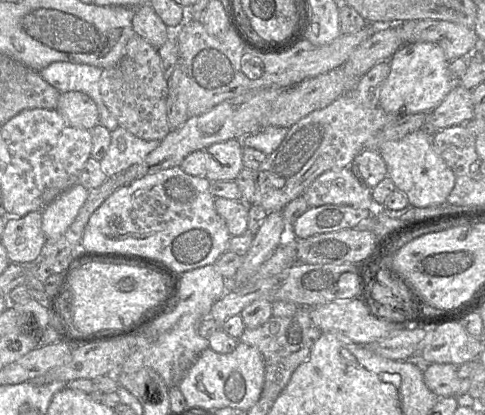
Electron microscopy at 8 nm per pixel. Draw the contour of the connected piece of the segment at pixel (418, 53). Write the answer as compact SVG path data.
M434 43L403 45L389 59L390 72L382 84L378 106L396 116L432 111L454 86L448 73L448 64L442 48Z

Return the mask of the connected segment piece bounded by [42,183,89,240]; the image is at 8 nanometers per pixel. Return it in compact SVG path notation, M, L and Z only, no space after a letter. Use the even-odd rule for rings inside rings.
M79 183L56 197L42 211L42 230L46 240L59 239L75 220L89 194Z

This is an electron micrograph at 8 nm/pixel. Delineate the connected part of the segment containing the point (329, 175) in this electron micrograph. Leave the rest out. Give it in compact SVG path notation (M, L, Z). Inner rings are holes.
M350 166L322 173L302 195L310 208L326 204L374 208L372 189L354 175Z

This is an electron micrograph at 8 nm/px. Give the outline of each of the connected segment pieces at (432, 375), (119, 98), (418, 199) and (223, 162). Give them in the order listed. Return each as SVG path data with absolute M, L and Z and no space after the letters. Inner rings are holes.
M451 363L423 365L423 379L426 386L438 397L453 396L458 388L458 366Z
M135 34L127 43L122 59L112 68L103 69L100 78L102 100L118 125L143 140L162 141L171 131L167 118L168 79L165 78L158 49Z
M420 129L407 134L400 140L386 141L379 148L379 153L387 166L387 175L396 188L406 195L409 205L414 207L424 208L445 202L455 185L456 175L433 148L433 133Z
M231 139L215 143L206 151L206 177L209 181L234 181L243 165L243 143Z

